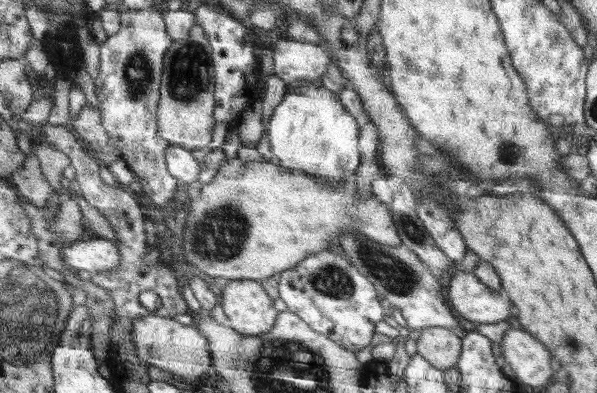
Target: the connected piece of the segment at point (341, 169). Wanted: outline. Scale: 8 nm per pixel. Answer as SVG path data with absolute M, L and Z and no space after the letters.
M296 87L285 94L284 99L274 108L270 120L266 124L268 142L276 162L290 170L303 170L317 176L322 182L345 182L355 174L360 164L358 150L358 124L356 118L342 105L337 93L323 87Z

